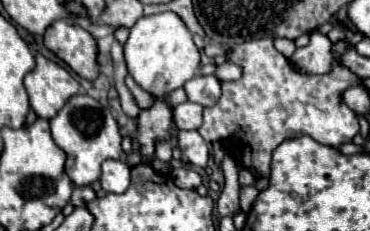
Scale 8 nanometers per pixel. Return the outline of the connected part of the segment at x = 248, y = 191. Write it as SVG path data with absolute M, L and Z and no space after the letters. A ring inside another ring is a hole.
M252 185L240 187L240 209L242 209L244 213L250 211L250 207L252 207L252 203L254 203L256 195L258 195L258 189L256 189L256 187L252 187Z

